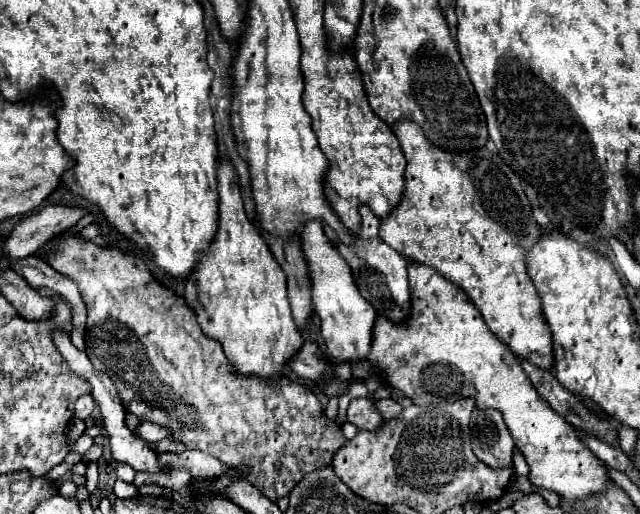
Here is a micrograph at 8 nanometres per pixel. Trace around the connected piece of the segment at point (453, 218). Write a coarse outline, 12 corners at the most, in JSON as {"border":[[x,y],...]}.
{"border":[[410,122],[380,238],[460,286],[518,360],[556,374],[526,254],[542,232],[492,146]]}

